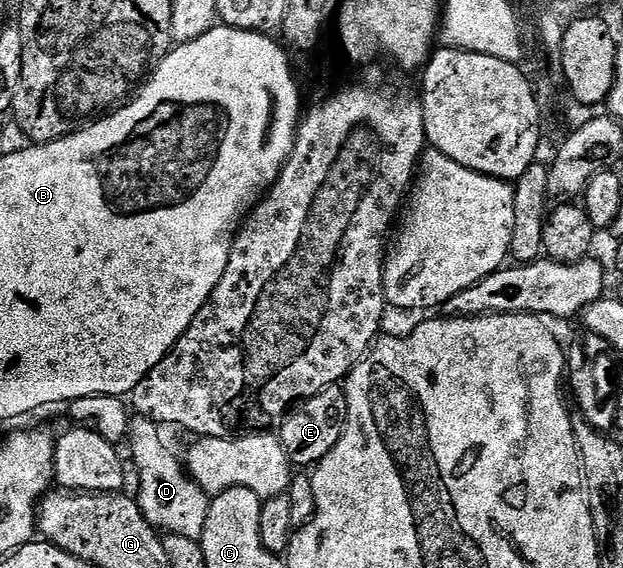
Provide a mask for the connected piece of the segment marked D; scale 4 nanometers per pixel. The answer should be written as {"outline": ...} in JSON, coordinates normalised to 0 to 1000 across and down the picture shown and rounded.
{"outline":[[[218,729],[209,734],[204,782],[213,787],[213,817],[226,829],[226,868],[218,868],[217,879],[226,889],[226,903],[234,915],[260,938],[319,947],[332,919],[337,884],[329,866],[347,870],[376,856],[392,856],[409,863],[413,873],[430,877],[454,873],[464,864],[464,847],[474,831],[457,787],[443,766],[326,768],[311,773],[303,789],[303,831],[310,847],[297,833],[295,820],[265,790],[252,761],[257,761],[255,748],[247,739]]]}

